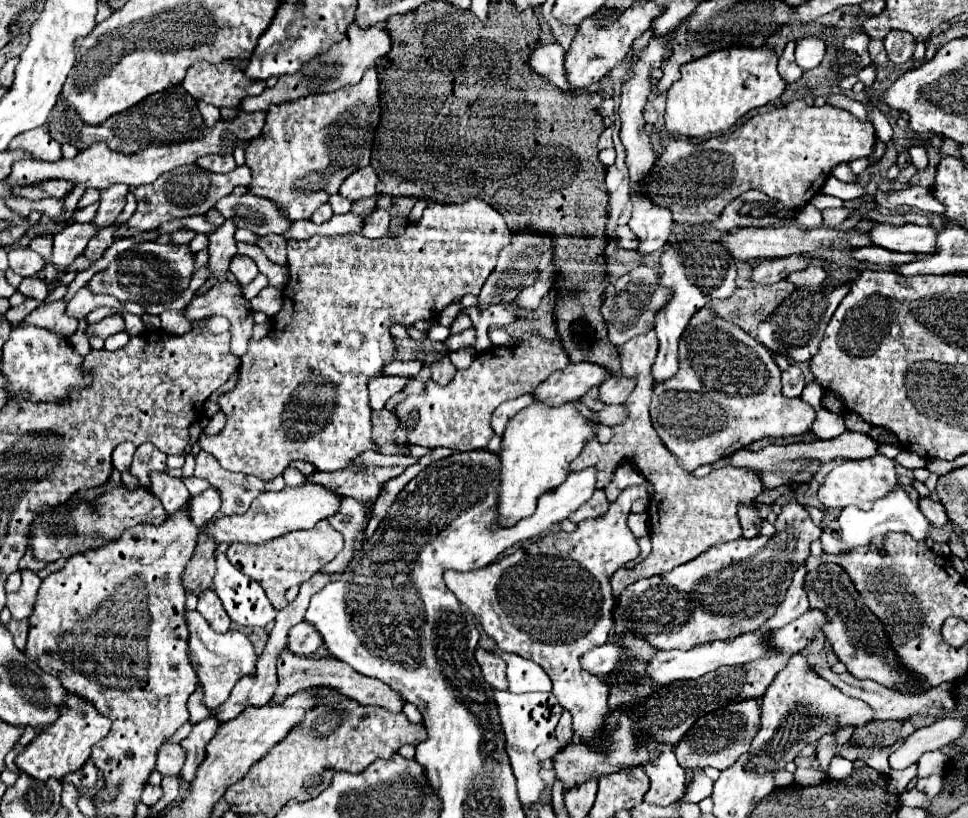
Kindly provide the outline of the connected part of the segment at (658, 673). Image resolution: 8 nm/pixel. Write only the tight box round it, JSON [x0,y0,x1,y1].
[645,630,765,684]

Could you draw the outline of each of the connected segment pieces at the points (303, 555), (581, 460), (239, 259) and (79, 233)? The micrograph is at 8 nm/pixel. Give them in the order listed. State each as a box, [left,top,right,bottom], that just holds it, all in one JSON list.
[[227,520,343,610],[571,330,761,598],[229,254,259,288],[53,222,101,270]]

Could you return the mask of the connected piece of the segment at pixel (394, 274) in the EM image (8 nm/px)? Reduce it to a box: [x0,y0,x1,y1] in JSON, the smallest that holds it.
[199,200,511,482]

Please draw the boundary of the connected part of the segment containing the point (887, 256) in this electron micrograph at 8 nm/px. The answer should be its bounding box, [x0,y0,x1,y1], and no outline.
[853,246,923,268]

